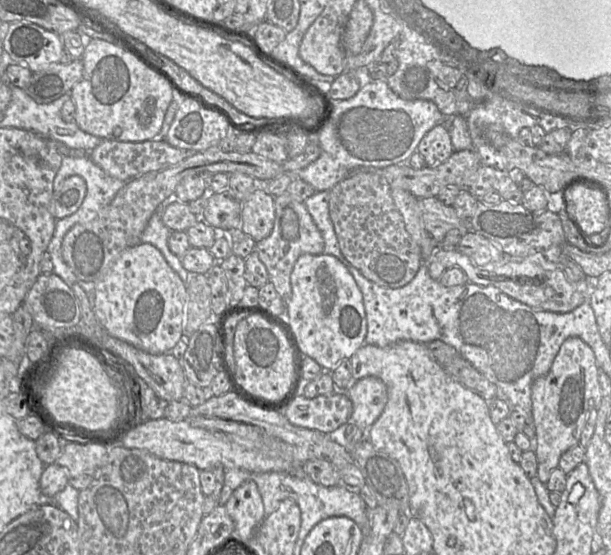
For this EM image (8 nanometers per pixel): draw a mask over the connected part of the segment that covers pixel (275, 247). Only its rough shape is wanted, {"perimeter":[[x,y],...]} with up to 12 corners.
{"perimeter":[[274,198],[273,229],[256,243],[286,305],[303,254],[324,253],[304,202]]}

